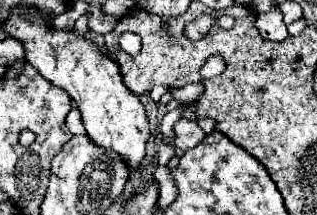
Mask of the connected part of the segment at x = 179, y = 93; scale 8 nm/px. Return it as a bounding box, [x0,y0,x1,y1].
[170,82,204,104]

